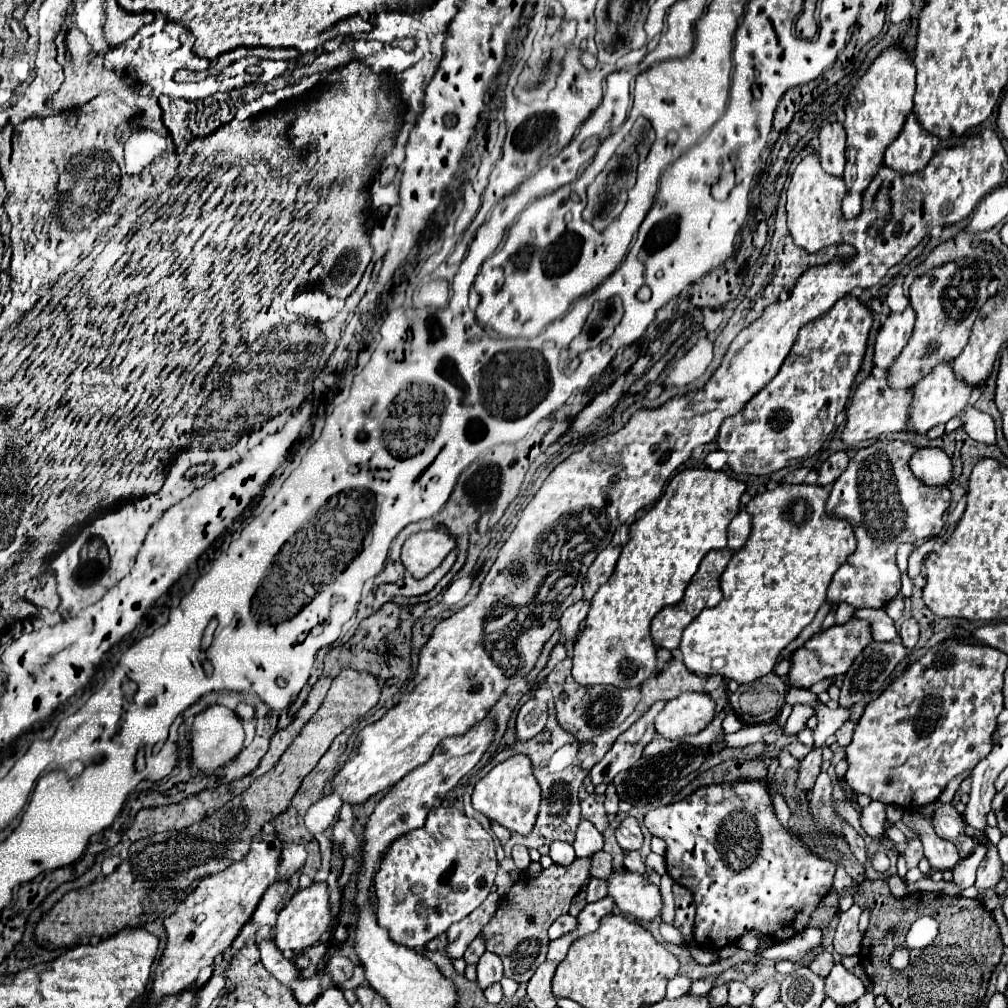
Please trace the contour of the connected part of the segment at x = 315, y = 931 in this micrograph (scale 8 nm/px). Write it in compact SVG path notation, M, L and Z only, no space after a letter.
M324 881L312 883L306 889L298 889L278 913L278 923L276 923L278 933L274 943L278 945L280 951L302 951L314 945L316 941L320 941L322 933L326 933L330 925L332 925L332 915L330 915L330 903L328 903L328 885Z

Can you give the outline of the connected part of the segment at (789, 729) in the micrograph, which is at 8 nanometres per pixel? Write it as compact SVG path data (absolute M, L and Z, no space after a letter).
M794 705L786 725L784 725L784 735L788 737L796 737L802 729L806 729L806 721L814 715L814 709L810 705Z

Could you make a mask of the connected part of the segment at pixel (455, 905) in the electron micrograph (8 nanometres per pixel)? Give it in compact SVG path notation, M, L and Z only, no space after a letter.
M438 807L430 811L426 825L398 837L382 857L380 869L374 875L376 889L376 917L378 925L390 933L394 943L410 949L424 947L428 941L446 933L448 927L470 915L488 897L496 877L494 841L476 819L468 819L456 807Z

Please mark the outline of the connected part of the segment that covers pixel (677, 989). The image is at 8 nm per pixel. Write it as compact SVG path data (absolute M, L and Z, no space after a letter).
M676 975L670 983L668 983L668 989L666 989L666 999L676 999L676 997L682 997L688 993L690 989L690 979L684 977L684 975Z

